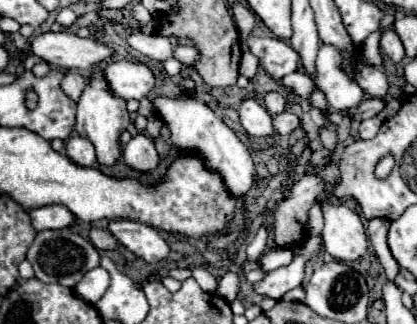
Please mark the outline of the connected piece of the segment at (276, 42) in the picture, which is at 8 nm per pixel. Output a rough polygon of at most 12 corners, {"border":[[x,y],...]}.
{"border":[[249,37],[249,51],[263,69],[281,79],[299,55],[277,37]]}

